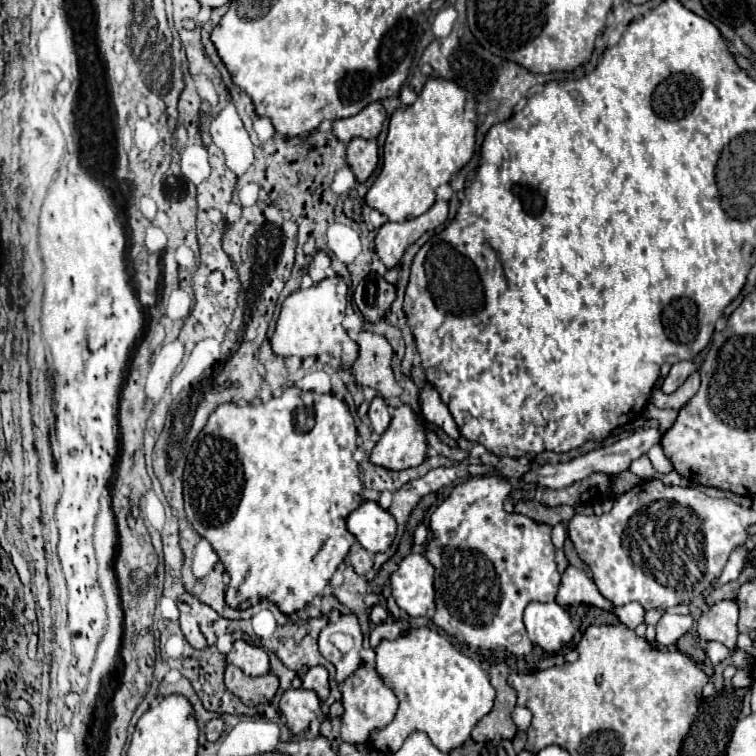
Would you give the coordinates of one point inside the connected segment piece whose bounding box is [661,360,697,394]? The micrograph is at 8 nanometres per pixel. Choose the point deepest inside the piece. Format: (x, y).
(680, 371)

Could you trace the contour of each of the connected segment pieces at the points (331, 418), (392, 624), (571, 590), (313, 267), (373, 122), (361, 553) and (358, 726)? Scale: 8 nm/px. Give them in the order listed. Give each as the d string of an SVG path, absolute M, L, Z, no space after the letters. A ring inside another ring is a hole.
M283 392L283 396L279 398L271 398L265 404L221 404L207 420L207 430L203 428L201 434L197 436L189 456L187 456L187 466L185 466L185 474L183 474L183 494L185 494L185 512L187 512L187 520L191 522L191 526L205 538L209 540L211 548L217 552L221 564L225 566L225 572L229 574L229 584L225 590L225 602L229 608L239 608L239 610L247 610L251 606L255 606L261 600L269 600L273 604L277 604L277 608L283 614L295 614L297 610L305 608L307 604L313 602L315 596L319 596L323 592L323 588L329 584L331 576L335 574L337 566L345 560L349 548L353 546L355 538L353 534L347 530L345 526L345 518L363 504L363 484L359 480L359 470L357 470L357 462L353 460L353 452L357 450L357 428L355 428L355 420L347 408L347 404L333 396L333 394L323 394L319 396L317 404L315 404L315 426L309 432L299 432L295 422L293 422L293 412L297 410L295 404L289 404L291 396L297 396L295 392L287 394Z
M389 620L389 622L383 622L379 626L373 626L371 636L369 636L371 648L377 648L377 644L381 640L395 640L397 636L403 634L405 628L409 628L409 624L407 622L397 622L397 620Z
M567 568L561 574L557 604L559 606L591 604L591 606L597 606L603 610L613 610L613 604L601 596L595 582L591 578L587 578L587 574L579 568Z
M323 252L315 254L315 258L313 258L313 262L309 264L309 270L307 270L307 274L313 280L313 284L319 284L327 276L325 270L329 268L329 264L331 264L331 258L327 254L323 254Z
M371 102L365 106L359 114L349 118L339 118L333 122L333 134L341 142L349 142L353 138L367 138L375 140L381 132L381 126L385 122L385 108L381 102Z
M357 548L349 552L349 562L359 576L365 576L373 568L373 556L365 548Z
M359 666L357 672L353 672L341 686L341 702L343 702L343 718L341 718L341 738L347 742L347 744L367 744L369 740L369 734L373 730L379 730L379 728L385 728L395 712L397 712L397 696L383 684L383 680L377 676L375 668L373 666Z

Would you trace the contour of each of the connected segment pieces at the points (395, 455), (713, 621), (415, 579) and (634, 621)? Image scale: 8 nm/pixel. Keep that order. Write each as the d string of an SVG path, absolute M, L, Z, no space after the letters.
M399 406L381 434L379 442L371 450L369 460L375 466L391 468L391 470L407 470L419 466L425 460L427 438L425 428L415 418L409 406Z
M721 600L713 604L707 612L701 614L697 622L697 634L701 640L711 642L717 640L725 644L729 650L735 650L737 646L737 618L739 608L735 600Z
M409 554L391 574L393 598L409 616L425 616L435 606L433 568L423 554Z
M635 602L625 604L625 606L619 606L619 608L615 608L613 612L615 612L615 614L619 616L619 620L621 620L625 626L629 626L629 628L635 628L635 626L643 624L643 618L645 618L643 606L641 606L641 604L635 604Z

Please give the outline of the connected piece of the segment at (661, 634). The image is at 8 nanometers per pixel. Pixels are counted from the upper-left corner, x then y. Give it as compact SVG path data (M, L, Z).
M665 612L657 622L657 642L663 646L673 646L691 626L693 626L691 616L677 616Z

